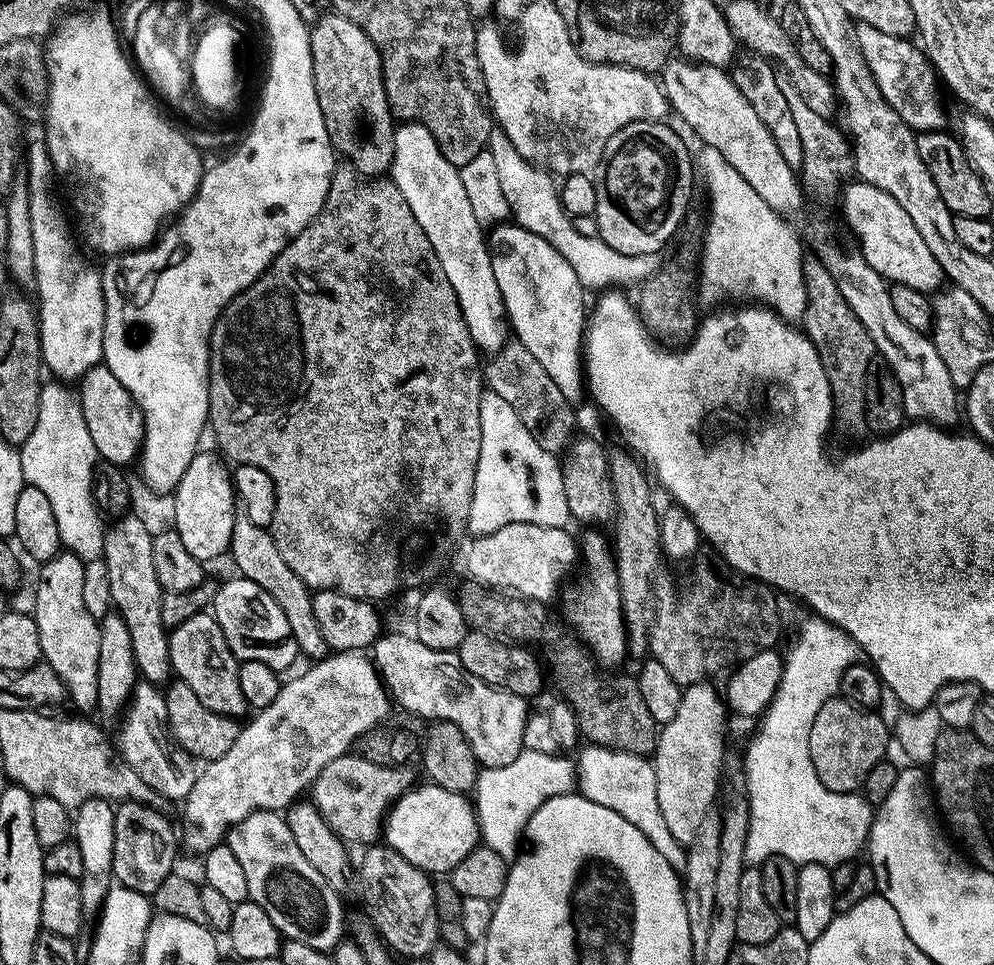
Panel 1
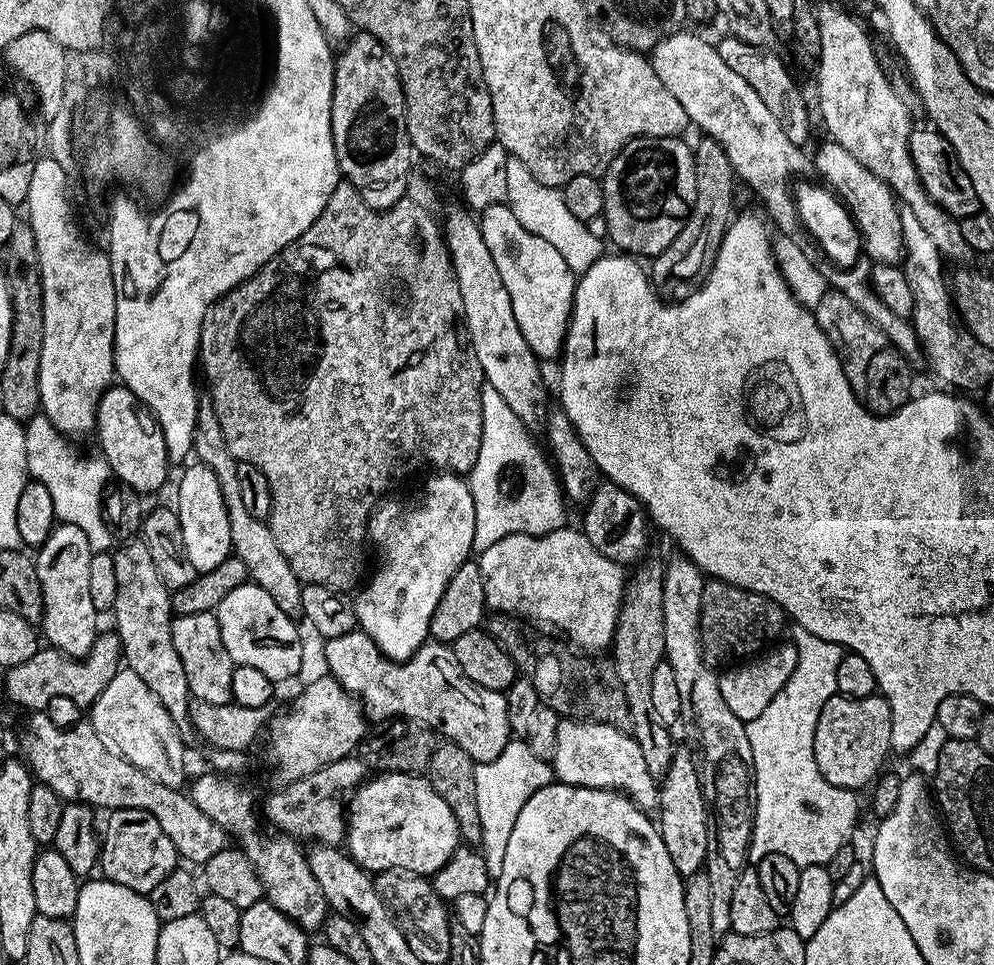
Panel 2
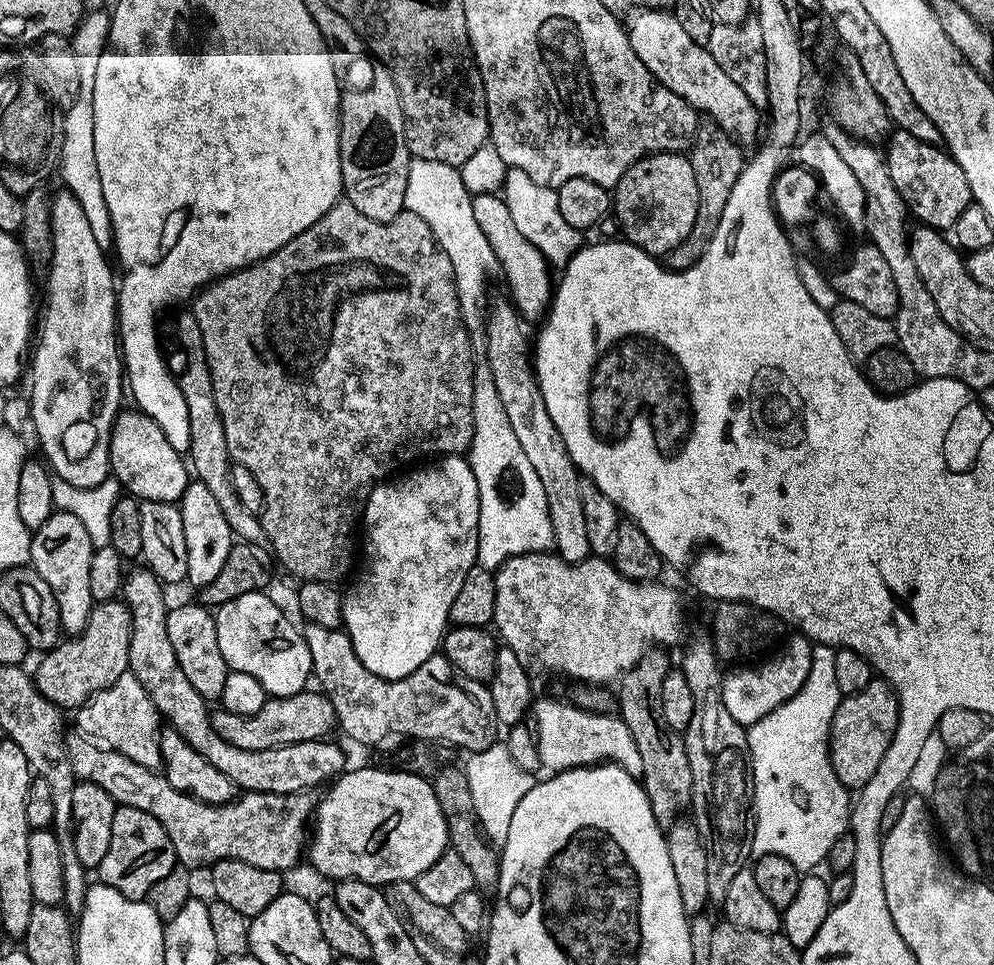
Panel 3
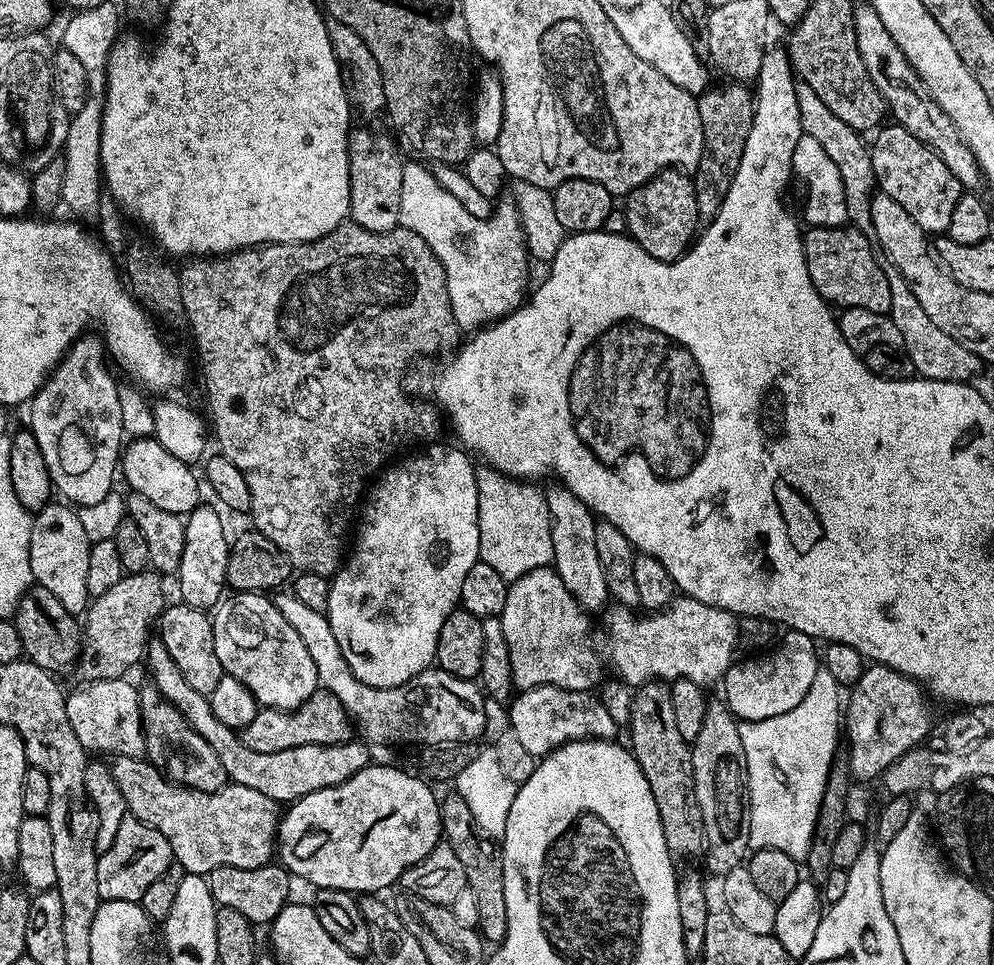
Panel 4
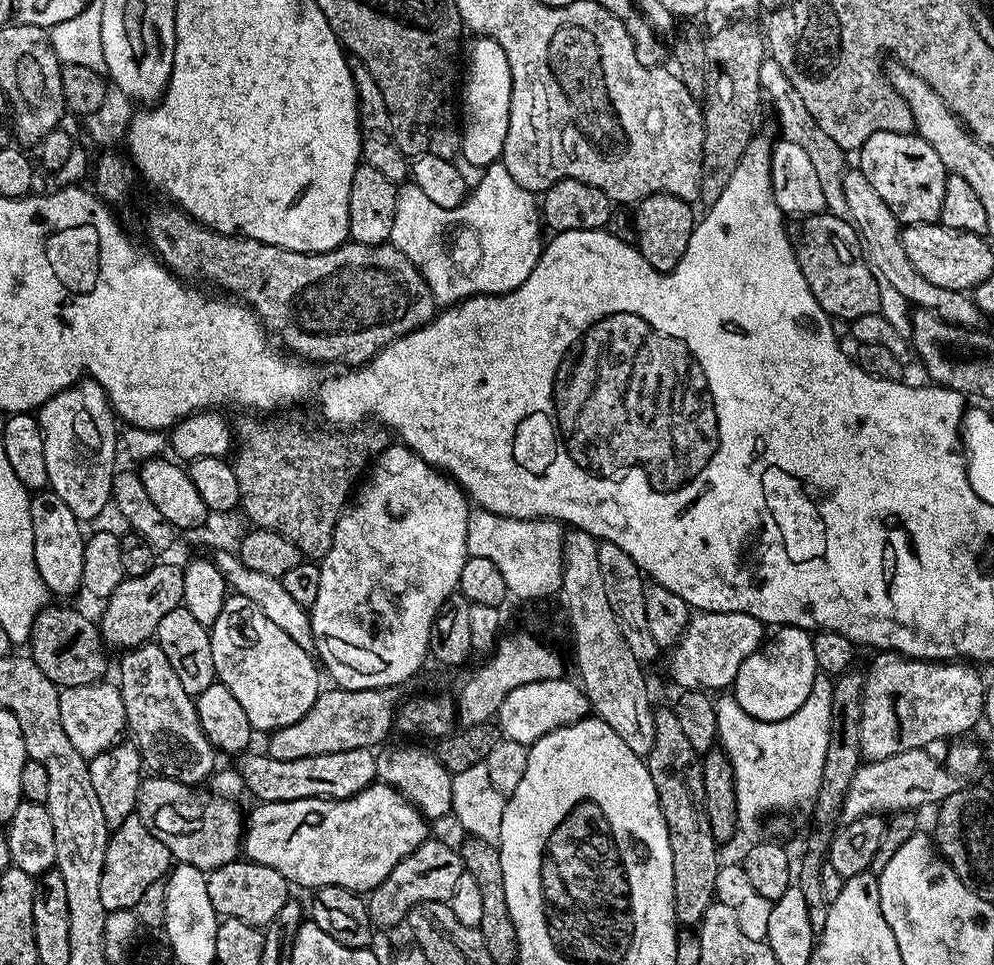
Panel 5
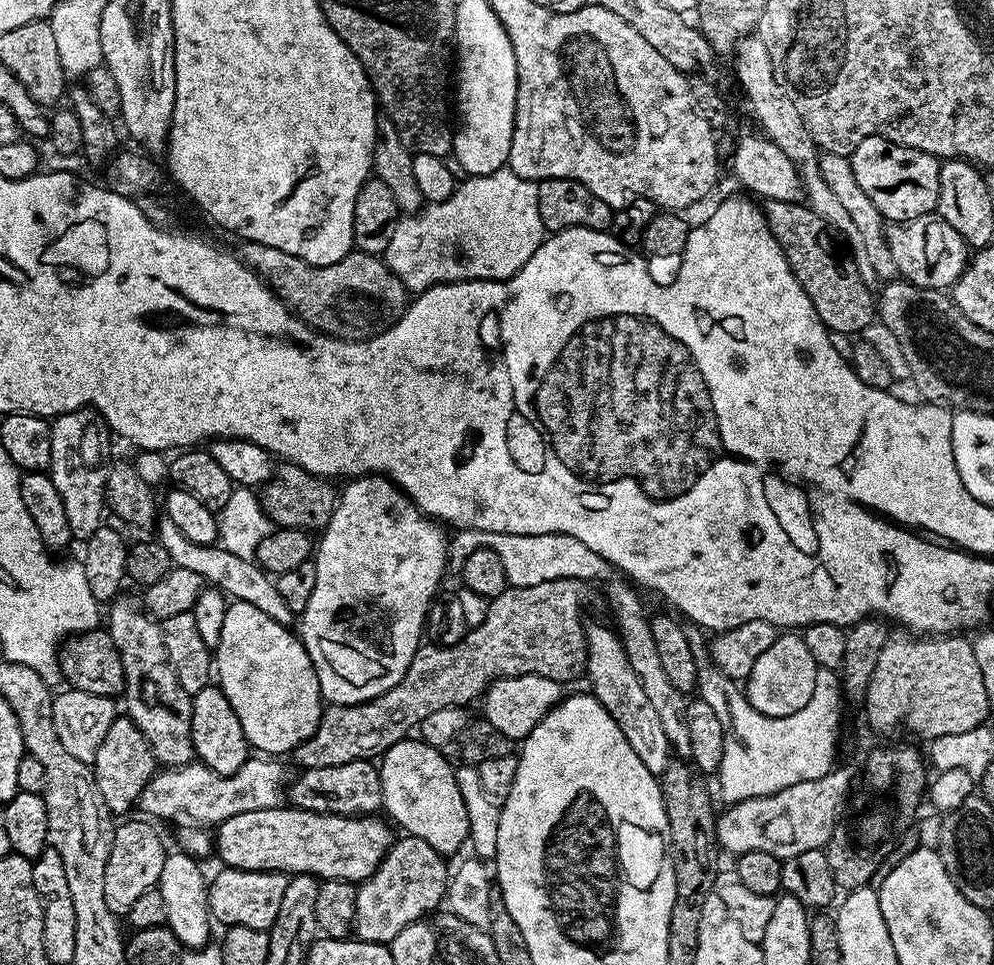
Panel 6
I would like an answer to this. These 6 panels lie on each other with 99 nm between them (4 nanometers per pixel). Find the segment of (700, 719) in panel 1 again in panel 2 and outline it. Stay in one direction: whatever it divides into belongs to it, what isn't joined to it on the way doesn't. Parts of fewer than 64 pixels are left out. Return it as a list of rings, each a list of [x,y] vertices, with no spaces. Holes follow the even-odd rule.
[[[684,750],[677,751],[676,757],[670,762],[670,770],[662,778],[659,816],[660,837],[662,842],[666,842],[666,854],[670,854],[674,870],[678,870],[681,878],[701,875],[708,863],[710,839],[708,803],[704,800],[704,791],[700,785],[700,769],[697,761]]]

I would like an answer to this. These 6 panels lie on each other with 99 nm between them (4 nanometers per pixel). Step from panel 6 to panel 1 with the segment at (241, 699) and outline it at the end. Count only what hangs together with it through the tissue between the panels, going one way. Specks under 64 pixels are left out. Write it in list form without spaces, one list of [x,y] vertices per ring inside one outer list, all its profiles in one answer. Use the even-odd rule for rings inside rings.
[[[235,579],[217,587],[216,597],[210,605],[212,615],[216,617],[218,626],[222,626],[222,634],[237,661],[266,662],[266,666],[283,673],[284,668],[298,660],[298,649],[294,634],[290,634],[290,622],[286,622],[286,614],[282,614],[278,602],[274,602],[274,598],[270,598],[270,594],[266,594],[258,582]]]

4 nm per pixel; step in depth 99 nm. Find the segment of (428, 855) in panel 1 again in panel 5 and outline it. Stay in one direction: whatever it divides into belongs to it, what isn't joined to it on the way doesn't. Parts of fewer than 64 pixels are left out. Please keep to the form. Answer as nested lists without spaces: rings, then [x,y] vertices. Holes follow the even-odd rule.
[[[381,782],[371,784],[366,790],[362,790],[345,800],[302,798],[301,800],[291,800],[290,802],[270,802],[269,804],[260,802],[255,806],[257,808],[252,813],[247,813],[246,816],[246,827],[242,841],[243,855],[253,864],[265,864],[271,868],[276,868],[288,881],[296,883],[297,880],[302,887],[309,888],[309,890],[315,890],[322,886],[342,886],[357,894],[367,894],[372,889],[377,888],[388,877],[390,870],[394,870],[394,866],[398,866],[398,862],[402,862],[402,858],[406,858],[406,854],[413,852],[423,840],[429,839],[430,836],[430,832],[428,832],[429,821],[416,808],[416,805],[409,801],[398,789]]]

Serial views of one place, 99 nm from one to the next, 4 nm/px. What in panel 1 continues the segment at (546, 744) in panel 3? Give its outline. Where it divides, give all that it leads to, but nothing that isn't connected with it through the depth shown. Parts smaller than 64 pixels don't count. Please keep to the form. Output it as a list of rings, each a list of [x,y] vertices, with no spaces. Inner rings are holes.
[[[588,744],[581,750],[580,757],[575,757],[574,763],[579,795],[590,798],[590,802],[598,802],[598,806],[606,806],[606,810],[614,810],[614,814],[622,814],[626,822],[634,822],[672,868],[684,869],[686,848],[666,827],[662,806],[658,806],[656,765],[649,757],[605,748],[603,744]]]

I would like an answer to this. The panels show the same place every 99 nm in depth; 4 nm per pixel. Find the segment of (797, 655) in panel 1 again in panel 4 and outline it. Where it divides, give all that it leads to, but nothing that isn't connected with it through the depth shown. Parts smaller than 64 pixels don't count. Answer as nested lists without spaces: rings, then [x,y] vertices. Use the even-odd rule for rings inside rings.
[[[817,667],[814,682],[806,690],[806,698],[786,714],[765,720],[746,720],[740,724],[742,750],[746,750],[748,763],[748,809],[750,810],[749,849],[773,848],[782,850],[790,858],[803,861],[812,845],[812,836],[820,822],[824,795],[828,789],[828,776],[832,761],[838,755],[836,739],[842,736],[842,685],[834,682],[830,670]]]

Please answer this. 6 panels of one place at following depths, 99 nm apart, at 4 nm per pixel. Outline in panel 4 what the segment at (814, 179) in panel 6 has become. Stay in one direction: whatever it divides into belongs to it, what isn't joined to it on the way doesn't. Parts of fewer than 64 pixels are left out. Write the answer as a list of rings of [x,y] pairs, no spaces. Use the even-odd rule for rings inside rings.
[[[802,82],[797,83],[796,93],[798,94],[798,114],[802,118],[804,127],[803,135],[816,139],[822,146],[822,150],[826,150],[826,154],[830,154],[834,166],[838,166],[838,174],[842,174],[849,221],[861,232],[871,233],[872,198],[878,185],[872,165],[872,153],[866,140],[864,144],[865,137],[850,126],[846,126],[846,122],[842,122],[842,118],[835,117],[827,109],[826,102],[822,102],[822,98],[818,98],[818,94],[814,94],[814,90],[810,90],[810,86],[806,86]]]

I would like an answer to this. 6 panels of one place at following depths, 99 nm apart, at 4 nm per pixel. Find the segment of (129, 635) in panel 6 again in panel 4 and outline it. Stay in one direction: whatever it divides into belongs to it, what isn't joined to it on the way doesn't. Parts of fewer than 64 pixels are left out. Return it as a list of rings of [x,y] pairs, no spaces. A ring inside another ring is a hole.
[[[150,682],[140,688],[140,713],[144,731],[144,756],[167,780],[203,792],[221,792],[226,787],[230,781],[218,754],[214,754],[214,750],[198,735],[198,730],[194,730],[190,722],[186,722],[186,718],[182,718],[182,714],[178,714],[178,710],[170,706],[170,702],[166,702],[166,698],[162,698],[160,691]]]

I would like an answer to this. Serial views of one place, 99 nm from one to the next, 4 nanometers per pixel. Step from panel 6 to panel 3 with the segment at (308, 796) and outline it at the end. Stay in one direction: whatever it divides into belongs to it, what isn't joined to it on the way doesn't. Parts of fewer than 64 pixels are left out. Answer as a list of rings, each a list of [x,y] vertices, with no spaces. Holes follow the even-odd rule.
[[[140,566],[137,572],[129,571],[124,578],[124,587],[122,589],[122,599],[128,605],[130,614],[132,615],[132,633],[130,634],[130,658],[128,659],[128,671],[134,678],[138,678],[138,682],[142,682],[142,690],[146,690],[146,694],[150,694],[150,698],[154,702],[154,706],[162,717],[163,723],[169,728],[178,730],[178,734],[182,734],[182,738],[186,738],[186,742],[190,742],[191,748],[198,754],[202,754],[202,758],[206,758],[206,762],[210,762],[210,766],[214,766],[218,770],[222,770],[222,774],[226,774],[226,778],[230,778],[230,782],[234,782],[237,789],[244,792],[269,792],[270,794],[294,794],[305,790],[316,790],[319,784],[327,785],[329,782],[335,781],[336,777],[345,771],[344,752],[336,744],[331,744],[331,739],[311,740],[310,742],[298,742],[297,744],[287,744],[286,746],[278,746],[270,750],[241,750],[239,746],[230,746],[230,742],[226,742],[226,738],[221,738],[218,730],[214,730],[212,725],[212,712],[210,711],[209,701],[202,698],[202,694],[198,694],[198,690],[194,690],[194,686],[190,686],[190,682],[186,679],[186,674],[182,674],[182,666],[178,666],[178,654],[174,654],[174,646],[170,646],[170,634],[166,634],[166,618],[168,617],[169,601],[164,601],[165,585],[161,584],[160,579],[155,576],[146,566]]]

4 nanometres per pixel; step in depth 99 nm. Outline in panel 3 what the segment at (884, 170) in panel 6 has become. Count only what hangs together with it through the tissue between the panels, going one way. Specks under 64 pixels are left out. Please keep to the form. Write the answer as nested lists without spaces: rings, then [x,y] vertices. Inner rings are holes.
[[[896,130],[887,137],[886,151],[884,152],[884,161],[890,170],[890,179],[894,182],[894,190],[904,200],[909,213],[916,216],[921,225],[937,230],[951,230],[958,222],[962,210],[966,210],[969,204],[973,203],[970,182],[966,182],[966,174],[962,174],[962,166],[953,156],[949,156],[943,147],[922,142],[922,138],[914,138],[914,134]]]

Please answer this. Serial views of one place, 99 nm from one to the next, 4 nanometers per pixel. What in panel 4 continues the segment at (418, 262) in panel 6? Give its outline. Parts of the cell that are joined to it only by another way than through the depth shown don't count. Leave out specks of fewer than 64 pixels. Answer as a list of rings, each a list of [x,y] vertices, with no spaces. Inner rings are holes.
[[[420,162],[405,163],[402,170],[402,206],[400,207],[400,224],[409,228],[442,262],[442,270],[446,274],[446,290],[450,294],[451,310],[461,331],[473,332],[508,316],[523,305],[526,294],[524,285],[528,282],[528,264],[530,257],[525,246],[520,215],[516,211],[515,201],[501,199],[491,216],[486,219],[475,218],[462,204],[454,198],[454,194],[446,194],[436,180],[436,173],[431,167]]]

